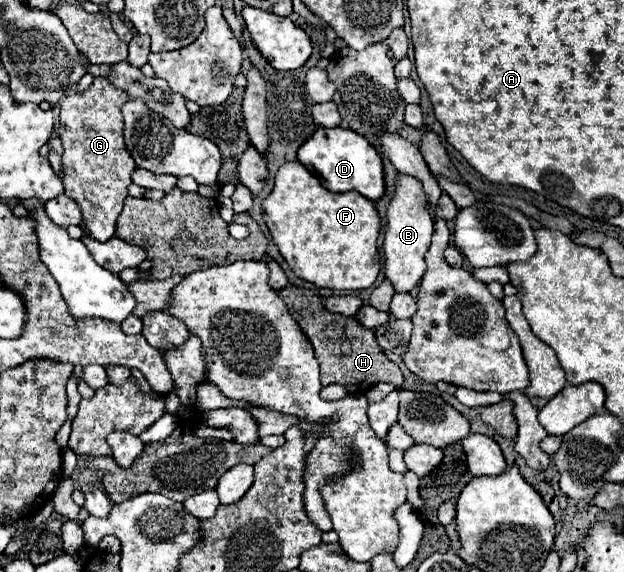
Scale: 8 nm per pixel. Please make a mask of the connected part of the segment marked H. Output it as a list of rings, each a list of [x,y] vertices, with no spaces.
[[[289,284],[285,290],[279,290],[279,296],[283,298],[291,316],[297,320],[303,334],[315,348],[315,358],[321,366],[321,384],[323,386],[341,384],[343,388],[347,388],[347,392],[351,396],[365,394],[377,382],[393,382],[397,388],[401,388],[403,374],[401,374],[399,366],[395,362],[391,362],[385,356],[385,352],[379,348],[373,330],[363,328],[353,318],[327,312],[321,304],[321,296],[317,296],[311,290]]]

